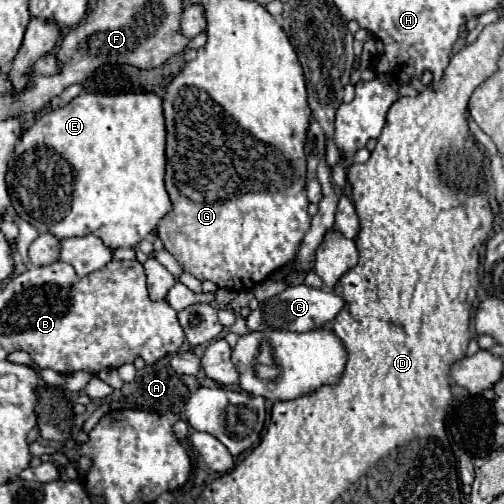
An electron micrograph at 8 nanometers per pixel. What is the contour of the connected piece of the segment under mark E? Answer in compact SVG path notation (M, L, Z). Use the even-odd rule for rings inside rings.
M82 92L76 96L72 102L68 102L62 108L50 110L44 114L28 132L22 134L12 164L8 164L8 194L12 200L12 206L16 208L18 216L26 222L30 222L38 232L50 232L58 238L74 238L74 236L88 236L94 234L98 236L108 248L134 248L138 242L148 238L154 230L156 224L170 212L172 204L168 198L168 192L164 188L164 166L166 166L166 156L164 156L164 146L166 146L166 122L164 122L164 108L162 108L162 98L154 92L128 92L128 94L114 94L114 96L104 96L104 94L88 94Z

